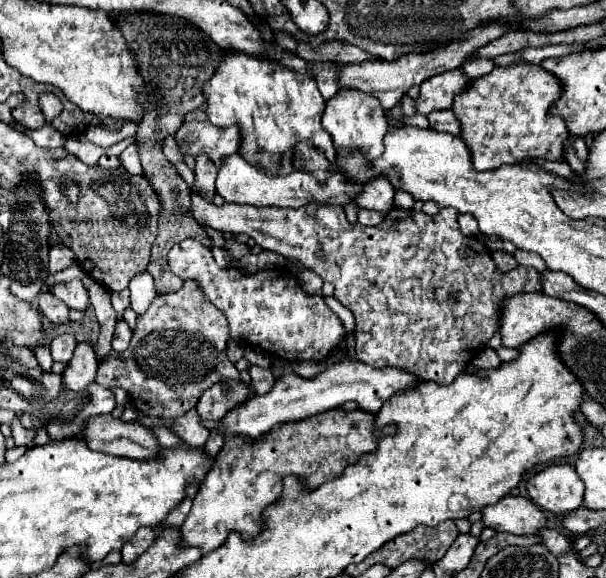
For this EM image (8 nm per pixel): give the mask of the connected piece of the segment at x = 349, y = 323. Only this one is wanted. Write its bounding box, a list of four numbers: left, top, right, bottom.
[325,297,355,335]

